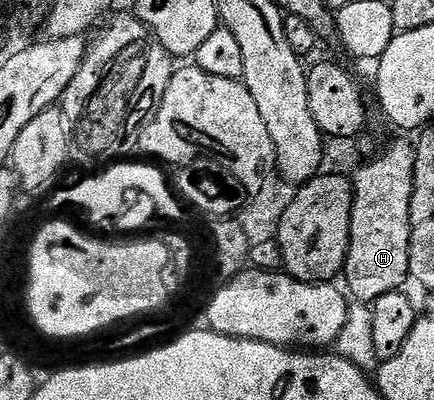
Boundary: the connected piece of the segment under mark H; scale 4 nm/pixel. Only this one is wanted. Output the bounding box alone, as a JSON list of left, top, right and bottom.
[344,141,415,303]

